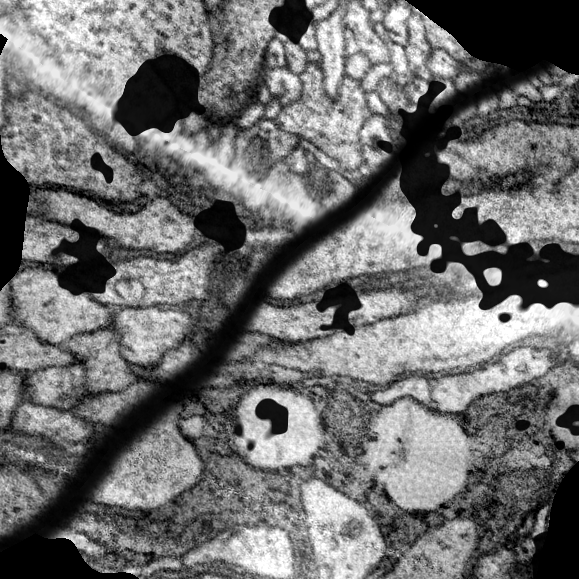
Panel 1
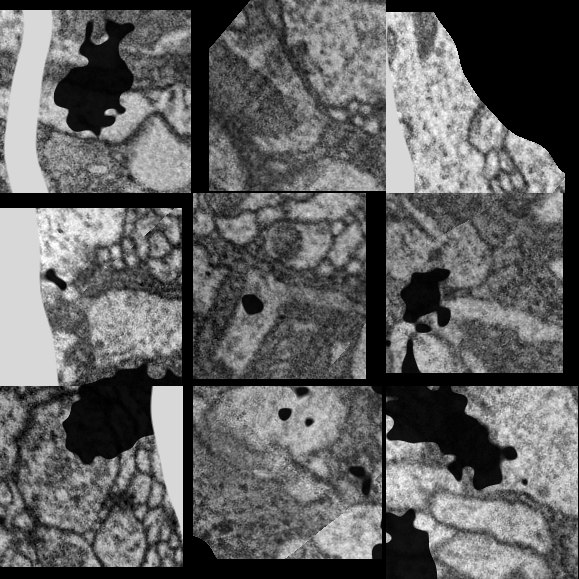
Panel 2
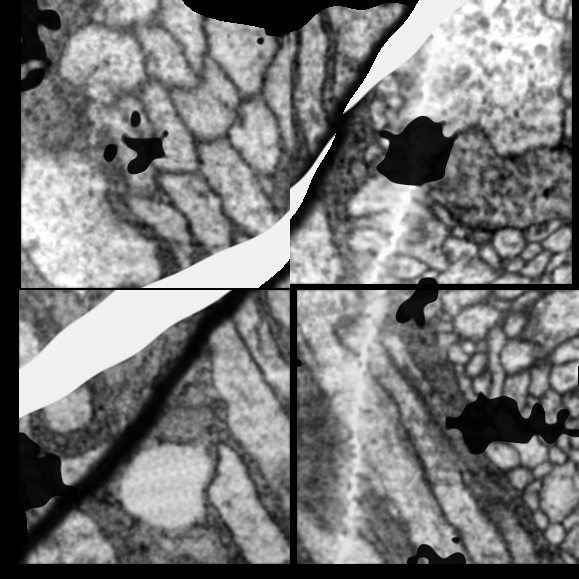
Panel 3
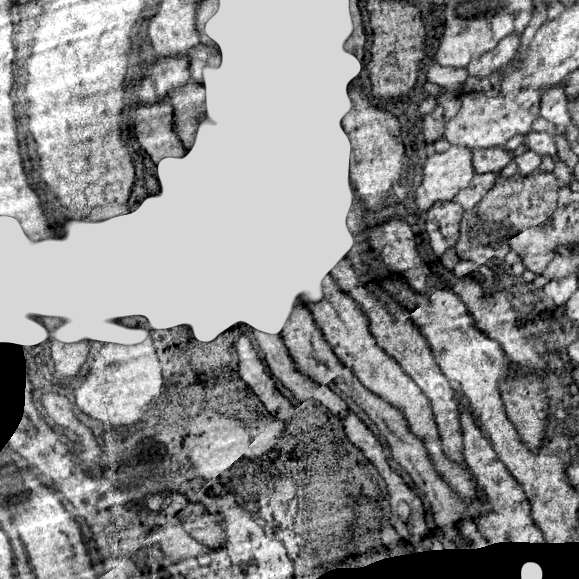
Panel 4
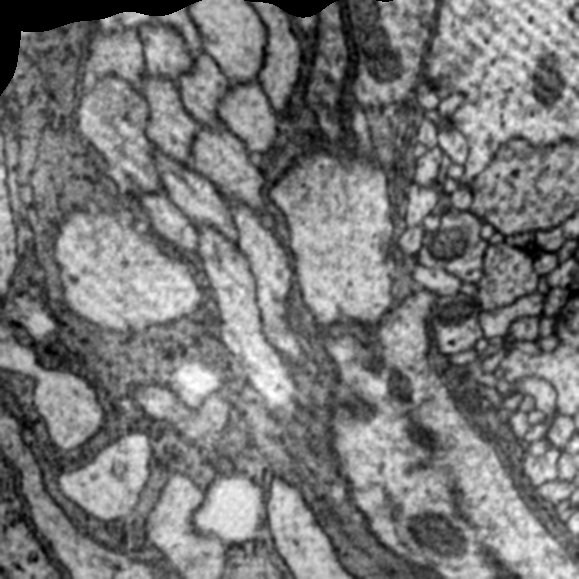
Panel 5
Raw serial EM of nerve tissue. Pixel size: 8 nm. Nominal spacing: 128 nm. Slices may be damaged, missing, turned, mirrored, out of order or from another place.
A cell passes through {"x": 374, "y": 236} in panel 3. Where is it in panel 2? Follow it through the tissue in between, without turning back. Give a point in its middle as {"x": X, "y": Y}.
{"x": 202, "y": 225}

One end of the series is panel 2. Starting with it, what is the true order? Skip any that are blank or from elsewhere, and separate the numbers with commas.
2, 5, 3, 1, 4

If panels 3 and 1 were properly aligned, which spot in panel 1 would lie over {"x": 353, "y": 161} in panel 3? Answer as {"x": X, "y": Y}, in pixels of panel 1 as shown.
{"x": 182, "y": 194}

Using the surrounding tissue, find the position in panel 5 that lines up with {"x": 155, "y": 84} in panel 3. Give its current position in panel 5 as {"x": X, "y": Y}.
{"x": 170, "y": 104}

